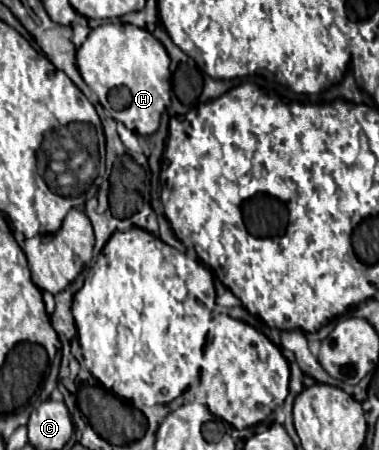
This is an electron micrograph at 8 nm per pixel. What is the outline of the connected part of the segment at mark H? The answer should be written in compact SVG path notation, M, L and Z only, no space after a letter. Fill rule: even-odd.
M127 23L93 29L77 49L77 69L105 105L105 113L141 135L155 133L162 113L171 105L170 63L165 47L149 31Z

